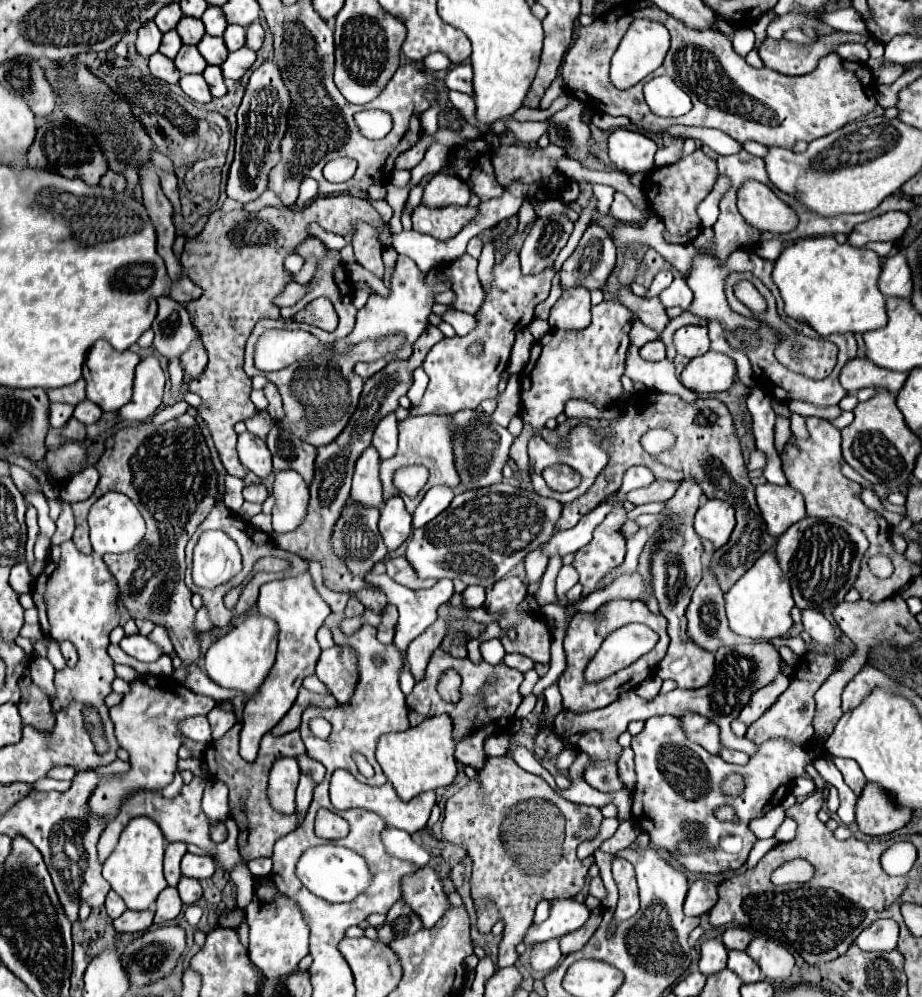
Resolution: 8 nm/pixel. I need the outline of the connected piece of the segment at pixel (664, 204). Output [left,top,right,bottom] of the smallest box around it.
[643,149,717,243]

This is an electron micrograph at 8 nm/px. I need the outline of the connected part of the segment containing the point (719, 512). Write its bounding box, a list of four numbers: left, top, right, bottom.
[695,499,735,549]

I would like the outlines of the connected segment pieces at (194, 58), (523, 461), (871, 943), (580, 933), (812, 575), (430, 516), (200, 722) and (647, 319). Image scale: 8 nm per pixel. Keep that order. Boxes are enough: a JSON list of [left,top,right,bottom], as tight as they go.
[[175,45,207,75],[511,427,535,479],[857,919,899,951],[559,909,601,955],[775,517,869,613],[413,485,465,527],[181,715,211,743],[619,291,671,333]]

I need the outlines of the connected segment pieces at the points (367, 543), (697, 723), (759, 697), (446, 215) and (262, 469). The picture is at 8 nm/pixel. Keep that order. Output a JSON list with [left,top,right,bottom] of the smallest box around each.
[[331,501,387,579],[679,713,721,755],[739,673,789,725],[413,205,477,241],[237,431,273,479]]

